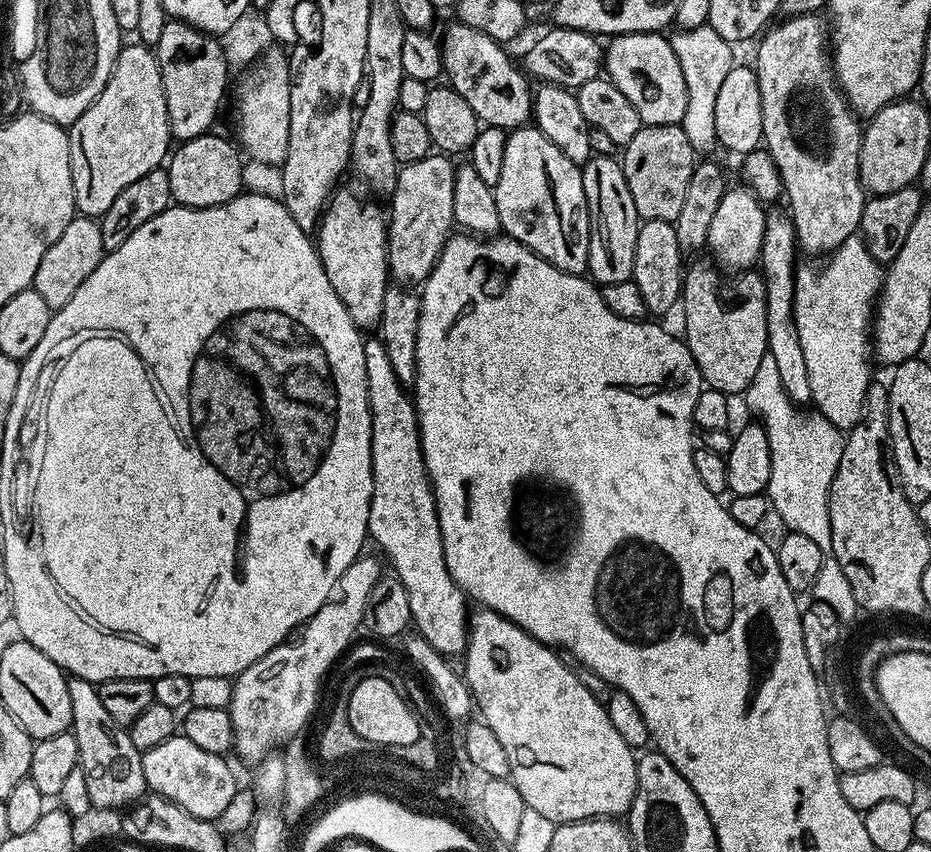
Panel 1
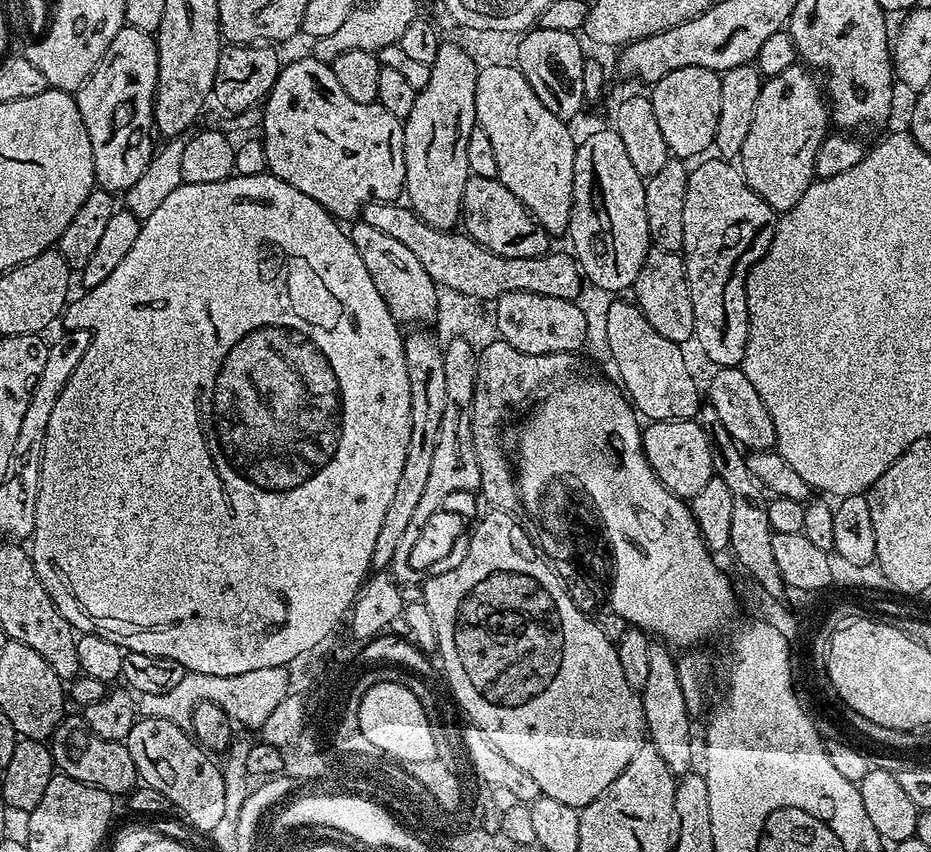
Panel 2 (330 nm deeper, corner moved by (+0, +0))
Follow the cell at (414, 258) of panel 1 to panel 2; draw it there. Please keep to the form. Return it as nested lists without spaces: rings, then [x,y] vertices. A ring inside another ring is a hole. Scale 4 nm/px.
[[[469,175],[462,194],[460,211],[462,213],[462,228],[466,235],[486,250],[490,250],[494,254],[502,254],[502,258],[534,258],[543,256],[545,252],[549,251],[549,233],[537,225],[528,211],[518,202],[518,198],[514,198],[514,194],[510,194],[510,190],[506,190],[506,186],[499,178],[491,180]]]

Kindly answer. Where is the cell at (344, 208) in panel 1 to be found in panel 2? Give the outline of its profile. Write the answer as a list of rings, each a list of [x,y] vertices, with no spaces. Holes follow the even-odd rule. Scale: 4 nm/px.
[[[309,58],[292,60],[281,67],[274,86],[262,101],[262,128],[267,171],[290,182],[294,190],[302,190],[318,202],[337,221],[352,222],[367,204],[376,200],[396,202],[404,192],[404,126],[394,114],[378,103],[363,105],[352,102],[334,76],[331,63]]]

